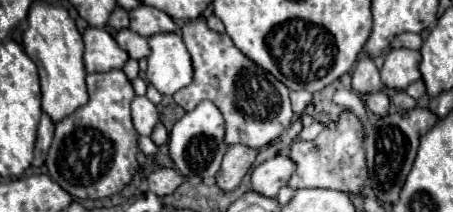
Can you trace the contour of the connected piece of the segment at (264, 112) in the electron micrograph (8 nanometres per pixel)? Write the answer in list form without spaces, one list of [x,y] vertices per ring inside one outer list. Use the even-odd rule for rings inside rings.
[[[188,21],[182,27],[182,39],[188,47],[194,65],[194,79],[188,87],[174,93],[174,101],[184,109],[192,111],[200,101],[210,99],[222,111],[226,119],[226,143],[248,145],[252,149],[264,147],[292,121],[290,91],[276,77],[266,73],[254,61],[250,61],[228,35],[214,33],[204,21]]]

